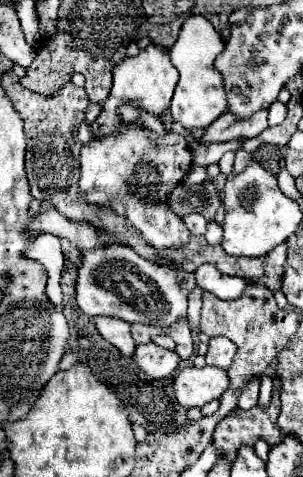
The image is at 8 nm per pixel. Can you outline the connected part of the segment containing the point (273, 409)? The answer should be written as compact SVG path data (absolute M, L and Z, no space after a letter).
M274 379L274 391L272 391L272 403L268 409L254 407L250 411L236 409L232 415L226 415L214 431L214 441L218 447L218 453L224 453L230 461L234 461L236 451L240 445L254 445L256 439L264 437L270 445L276 445L282 441L282 431L276 427L276 417L280 411L280 399L278 399L280 383Z

